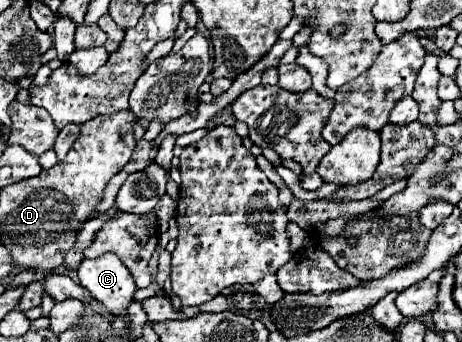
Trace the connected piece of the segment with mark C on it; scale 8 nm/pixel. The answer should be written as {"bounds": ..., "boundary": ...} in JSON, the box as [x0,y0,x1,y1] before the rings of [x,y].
{"bounds":[78,252,136,320],"boundary":[[[108,252],[96,260],[82,260],[78,278],[80,284],[114,316],[124,316],[128,320],[126,308],[132,302],[136,284],[116,254]]]}

